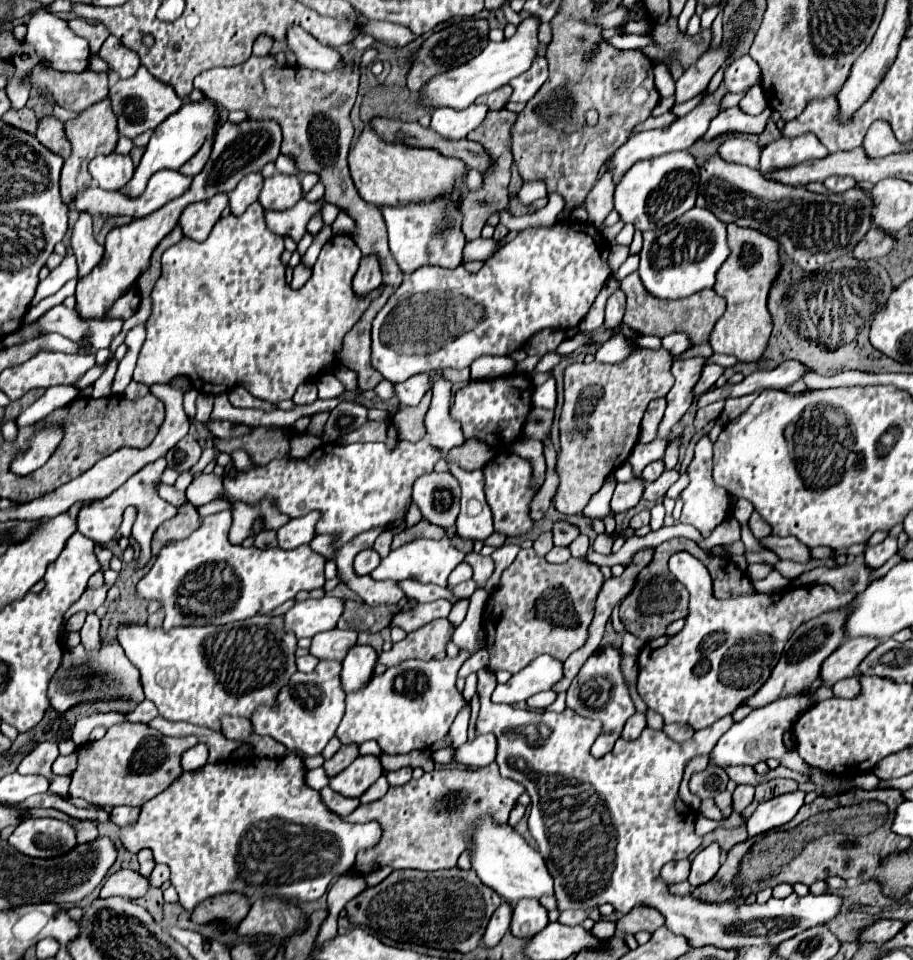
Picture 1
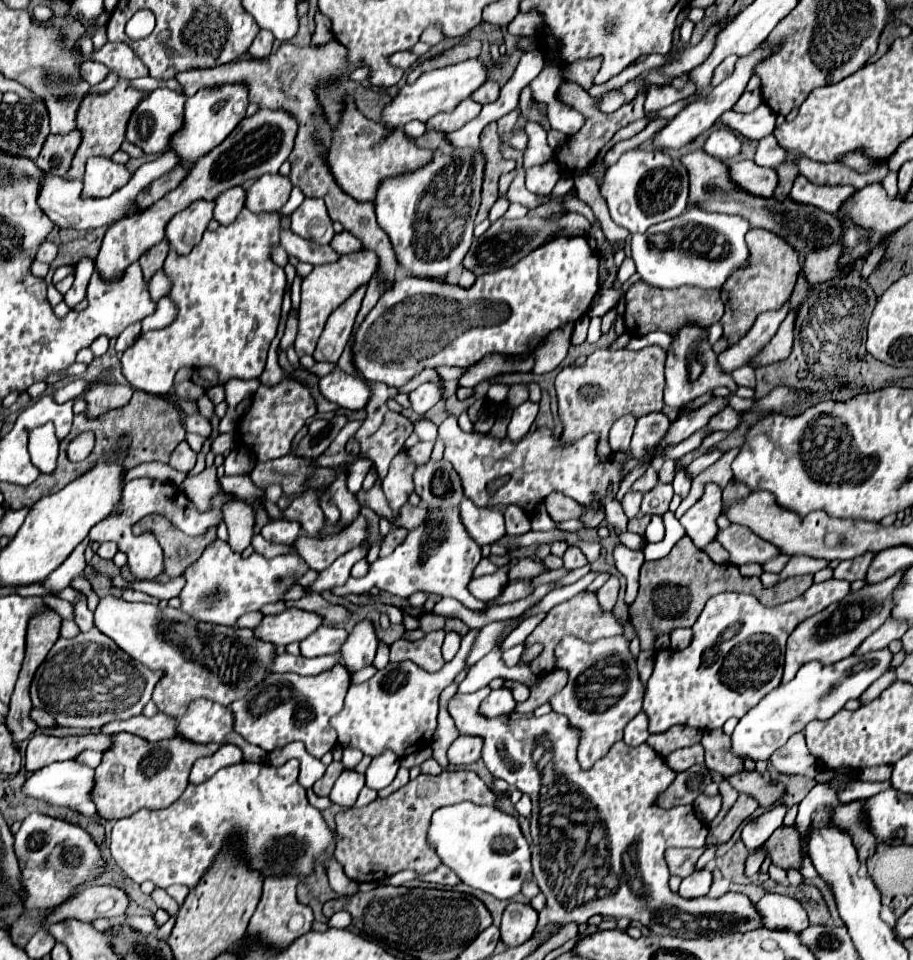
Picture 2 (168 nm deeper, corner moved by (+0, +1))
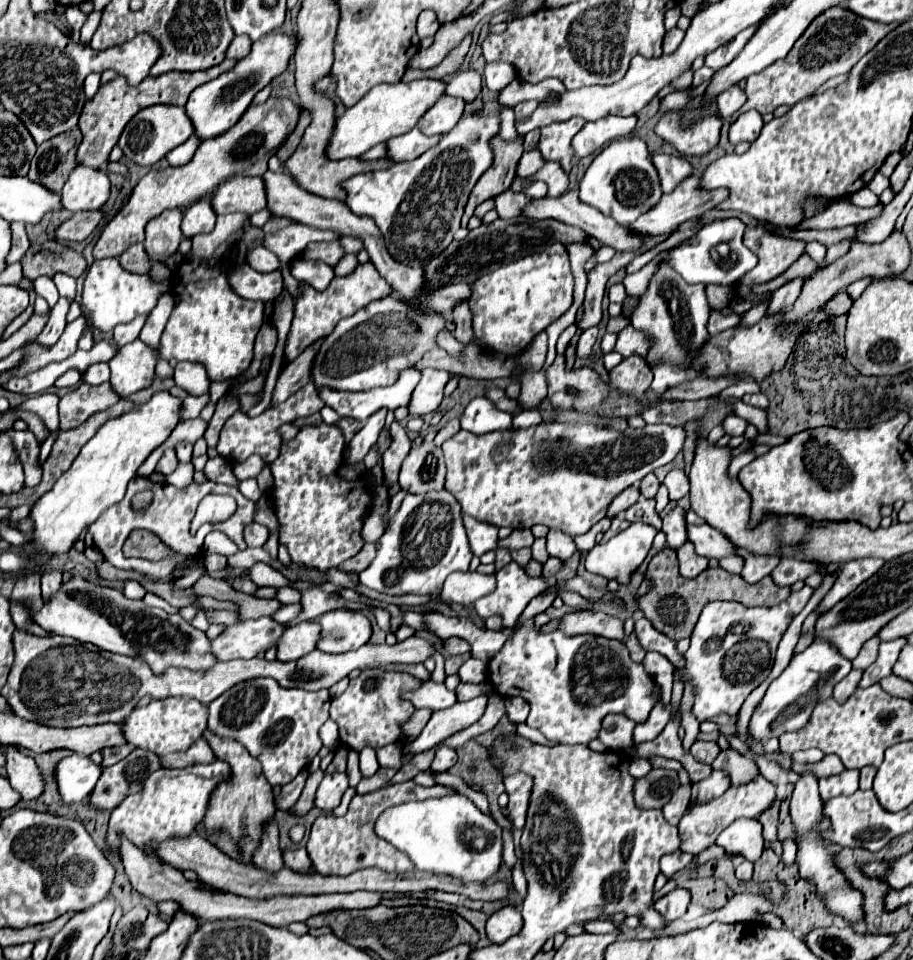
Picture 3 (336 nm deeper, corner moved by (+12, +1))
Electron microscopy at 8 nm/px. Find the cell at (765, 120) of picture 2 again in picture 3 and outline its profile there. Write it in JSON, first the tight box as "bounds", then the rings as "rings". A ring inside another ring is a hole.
{"bounds":[730,111,762,145],"rings":[[[746,111],[742,113],[730,127],[730,143],[738,145],[742,141],[756,141],[762,129],[762,115],[758,111]]]}

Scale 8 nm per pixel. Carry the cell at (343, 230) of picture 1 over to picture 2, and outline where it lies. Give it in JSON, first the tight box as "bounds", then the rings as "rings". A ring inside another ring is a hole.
{"bounds":[330,231,362,253],"rings":[[[340,231],[332,237],[330,241],[330,247],[336,251],[336,253],[352,253],[352,251],[358,251],[362,249],[360,241],[356,241],[348,231]]]}

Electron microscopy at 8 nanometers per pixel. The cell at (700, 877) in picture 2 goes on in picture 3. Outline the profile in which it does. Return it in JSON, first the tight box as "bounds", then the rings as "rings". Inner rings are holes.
{"bounds":[654,889,690,923],"rings":[[[674,889],[668,895],[664,895],[662,899],[658,899],[654,907],[656,907],[656,911],[660,911],[660,915],[666,923],[672,923],[686,913],[688,903],[690,903],[690,893],[686,889]]]}

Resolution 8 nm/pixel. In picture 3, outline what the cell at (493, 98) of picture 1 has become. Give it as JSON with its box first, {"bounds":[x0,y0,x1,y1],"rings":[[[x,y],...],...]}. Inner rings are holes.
{"bounds":[446,71,482,101],"rings":[[[462,71],[456,73],[448,79],[448,87],[446,87],[446,95],[452,97],[460,97],[464,101],[474,101],[474,97],[480,93],[482,89],[482,77],[476,71]]]}

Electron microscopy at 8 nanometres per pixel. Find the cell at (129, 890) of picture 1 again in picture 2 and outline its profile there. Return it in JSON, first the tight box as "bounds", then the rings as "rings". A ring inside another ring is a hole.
{"bounds":[46,885,130,923],"rings":[[[114,885],[86,887],[74,899],[66,901],[46,923],[56,923],[64,919],[80,919],[90,923],[98,917],[124,917],[130,905],[130,897],[124,889]]]}

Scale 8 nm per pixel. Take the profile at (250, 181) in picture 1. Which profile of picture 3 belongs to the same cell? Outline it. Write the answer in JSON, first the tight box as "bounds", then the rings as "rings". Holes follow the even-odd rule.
{"bounds":[180,199,216,239],"rings":[[[202,199],[184,213],[180,229],[184,237],[192,239],[198,233],[210,233],[214,229],[214,223],[216,223],[216,213],[212,211],[212,205],[208,203],[208,199]]]}

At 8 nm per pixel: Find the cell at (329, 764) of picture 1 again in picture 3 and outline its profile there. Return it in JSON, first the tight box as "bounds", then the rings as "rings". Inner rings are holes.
{"bounds":[292,769,324,815],"rings":[[[318,769],[318,771],[314,771],[314,773],[310,773],[310,777],[308,777],[308,781],[306,781],[306,787],[304,787],[304,791],[302,791],[302,795],[300,795],[300,799],[296,801],[296,805],[292,807],[292,811],[296,813],[296,815],[306,815],[312,807],[314,807],[314,793],[316,793],[316,787],[318,787],[318,783],[322,781],[322,777],[324,777],[324,773]]]}

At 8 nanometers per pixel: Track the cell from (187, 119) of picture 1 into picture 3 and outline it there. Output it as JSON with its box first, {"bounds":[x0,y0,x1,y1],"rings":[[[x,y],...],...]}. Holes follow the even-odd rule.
{"bounds":[186,31,298,139],"rings":[[[272,31],[264,39],[254,41],[250,55],[238,61],[236,67],[232,67],[232,71],[226,71],[218,79],[204,83],[196,91],[192,91],[186,103],[186,113],[194,123],[196,135],[200,135],[202,139],[210,139],[234,127],[238,119],[244,115],[244,111],[250,107],[250,103],[254,101],[254,95],[262,91],[266,85],[270,85],[274,77],[282,75],[288,69],[288,63],[296,53],[296,39],[298,35],[284,35]]]}

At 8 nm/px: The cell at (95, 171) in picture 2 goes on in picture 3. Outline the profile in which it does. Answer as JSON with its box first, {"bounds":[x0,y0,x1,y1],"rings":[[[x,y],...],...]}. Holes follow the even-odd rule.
{"bounds":[60,165,110,213],"rings":[[[78,165],[70,171],[64,189],[60,191],[62,207],[70,213],[78,211],[96,211],[100,209],[110,195],[110,181],[106,173]]]}

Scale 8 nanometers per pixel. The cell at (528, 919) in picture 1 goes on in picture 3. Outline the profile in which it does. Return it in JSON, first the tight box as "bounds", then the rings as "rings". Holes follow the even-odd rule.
{"bounds":[486,907,522,943],"rings":[[[502,907],[486,921],[486,935],[490,943],[504,943],[512,935],[520,933],[520,927],[522,927],[520,911],[514,907]]]}

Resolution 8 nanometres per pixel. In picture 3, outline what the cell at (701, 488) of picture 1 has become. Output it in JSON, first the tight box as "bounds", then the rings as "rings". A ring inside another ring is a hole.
{"bounds":[662,507,686,549],"rings":[[[674,507],[662,519],[662,531],[666,533],[666,545],[678,549],[686,541],[686,513],[680,507]]]}

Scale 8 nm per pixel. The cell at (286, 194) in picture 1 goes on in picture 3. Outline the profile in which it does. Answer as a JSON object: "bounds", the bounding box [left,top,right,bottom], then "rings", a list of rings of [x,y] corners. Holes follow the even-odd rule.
{"bounds":[210,177,266,215],"rings":[[[232,177],[220,183],[210,195],[210,205],[216,215],[246,213],[254,215],[266,207],[264,183],[260,177]]]}

